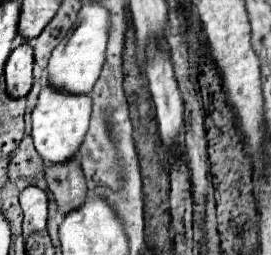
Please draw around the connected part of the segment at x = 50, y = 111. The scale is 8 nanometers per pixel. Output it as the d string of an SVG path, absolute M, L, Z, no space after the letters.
M44 83L32 111L32 139L36 151L46 163L62 163L78 153L82 137L86 135L88 121L92 111L90 95L72 95L64 89L56 89L50 83Z

